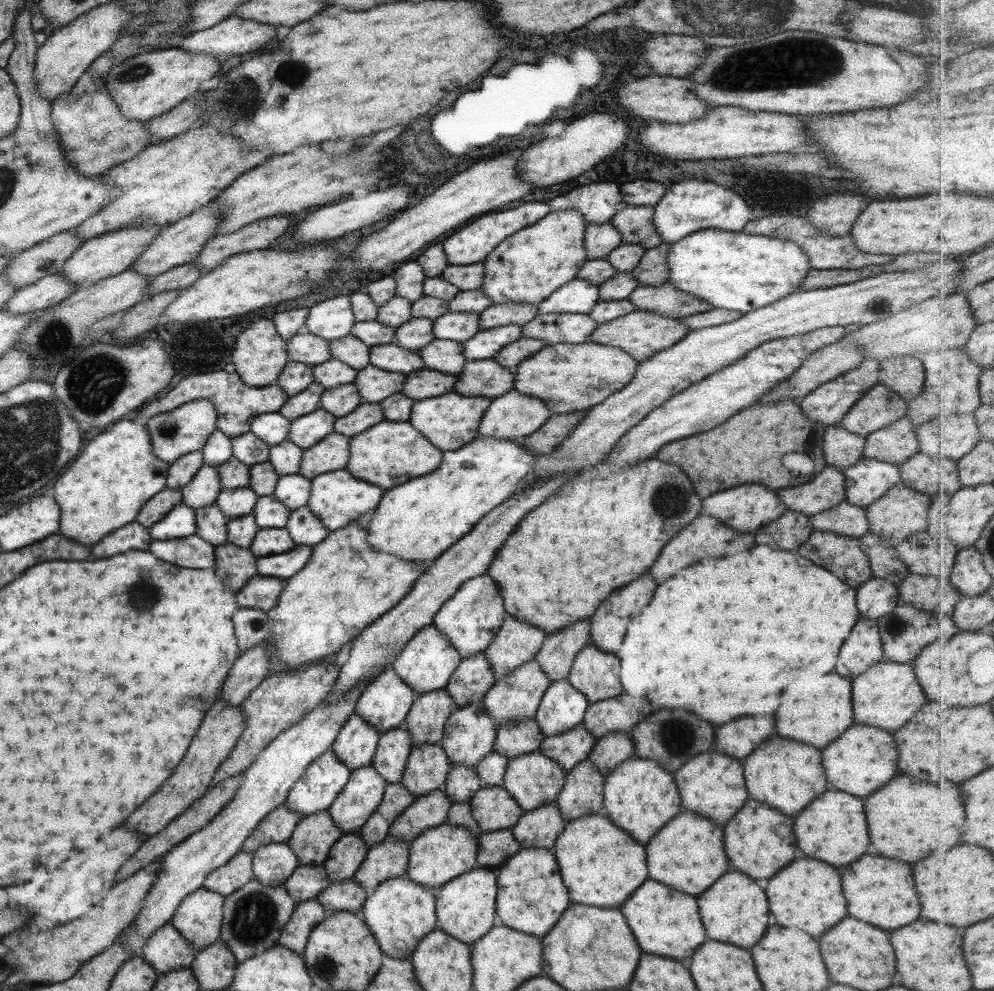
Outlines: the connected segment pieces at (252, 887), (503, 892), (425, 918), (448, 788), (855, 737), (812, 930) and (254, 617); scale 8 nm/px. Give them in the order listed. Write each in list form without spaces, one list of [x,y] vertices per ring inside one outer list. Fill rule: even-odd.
[[[253,879],[223,898],[218,940],[223,941],[233,953],[236,964],[246,961],[278,944],[281,929],[289,920],[295,905],[283,885],[270,887]]]
[[[519,849],[496,870],[496,923],[541,939],[567,908],[567,889],[561,882],[557,861],[550,849]]]
[[[407,876],[388,878],[366,896],[359,915],[375,937],[382,955],[410,958],[423,935],[435,929],[435,898],[435,893]]]
[[[455,765],[451,766],[447,773],[443,793],[451,804],[469,802],[481,785],[475,770],[467,769],[463,765]]]
[[[853,723],[835,742],[821,750],[821,764],[825,768],[827,782],[843,792],[855,796],[867,796],[885,782],[893,778],[897,772],[897,750],[893,738],[881,728]]]
[[[813,858],[795,860],[787,868],[771,876],[765,894],[769,902],[769,912],[779,926],[797,926],[811,936],[821,936],[847,914],[839,874],[829,864]]]
[[[237,608],[231,616],[233,632],[237,636],[237,648],[241,652],[259,644],[270,634],[271,622],[265,613],[254,609]]]

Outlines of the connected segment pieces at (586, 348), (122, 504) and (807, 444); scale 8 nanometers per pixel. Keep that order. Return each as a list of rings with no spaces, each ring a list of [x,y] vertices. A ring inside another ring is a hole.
[[[595,342],[545,345],[513,368],[513,388],[519,394],[543,400],[552,414],[588,410],[621,390],[635,374],[637,362],[615,346]]]
[[[131,416],[121,418],[111,426],[109,432],[103,432],[85,444],[79,458],[53,486],[53,500],[61,512],[59,534],[83,546],[95,544],[111,530],[133,522],[141,506],[166,488],[169,464],[153,456],[151,438],[145,432],[147,428],[135,426]]]
[[[793,398],[774,403],[753,403],[711,430],[663,445],[654,456],[661,462],[671,463],[683,469],[699,498],[747,482],[761,484],[775,491],[787,489],[795,483],[791,474],[781,466],[781,456],[787,452],[807,454],[813,460],[813,472],[805,478],[814,477],[826,467],[821,446],[823,432],[824,426],[807,419]]]

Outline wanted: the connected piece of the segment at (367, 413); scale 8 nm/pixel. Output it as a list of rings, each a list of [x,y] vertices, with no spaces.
[[[359,403],[355,410],[345,416],[340,416],[333,421],[332,432],[352,437],[363,432],[367,427],[375,426],[375,423],[383,420],[380,403]]]

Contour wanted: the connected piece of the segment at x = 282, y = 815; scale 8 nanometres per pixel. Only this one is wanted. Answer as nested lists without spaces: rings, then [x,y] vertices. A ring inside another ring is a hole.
[[[281,803],[268,812],[247,836],[239,851],[252,853],[267,843],[286,843],[301,818],[301,813],[291,811]]]

